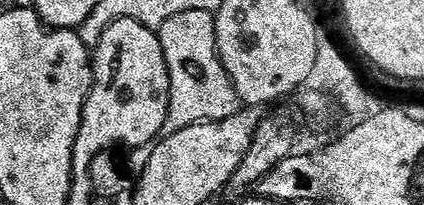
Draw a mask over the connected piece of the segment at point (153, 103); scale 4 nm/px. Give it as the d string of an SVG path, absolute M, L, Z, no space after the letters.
M133 19L114 21L114 25L110 25L106 29L106 33L102 33L100 44L94 49L92 91L88 95L88 100L84 103L82 125L78 129L78 137L74 145L74 161L72 162L73 188L91 188L94 159L99 155L116 149L112 147L146 146L145 148L147 148L163 132L169 109L170 69L168 68L166 53L162 47L159 34L153 28L142 25Z

